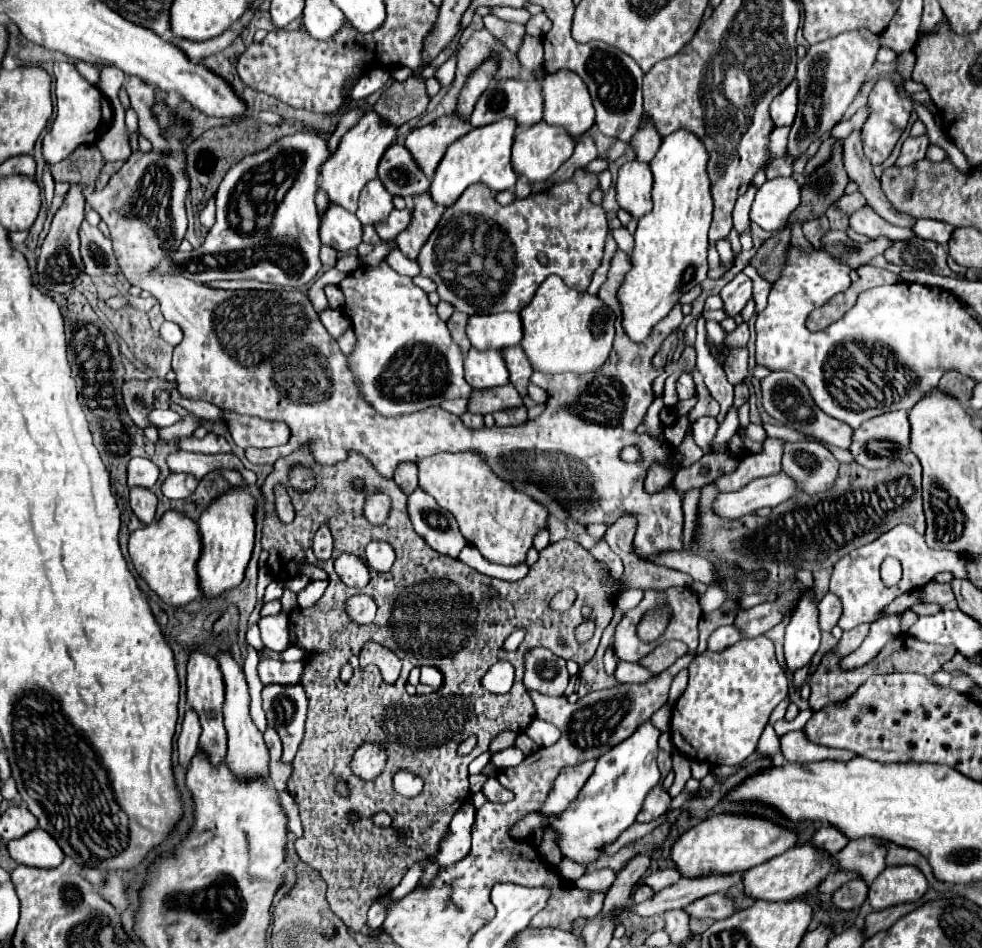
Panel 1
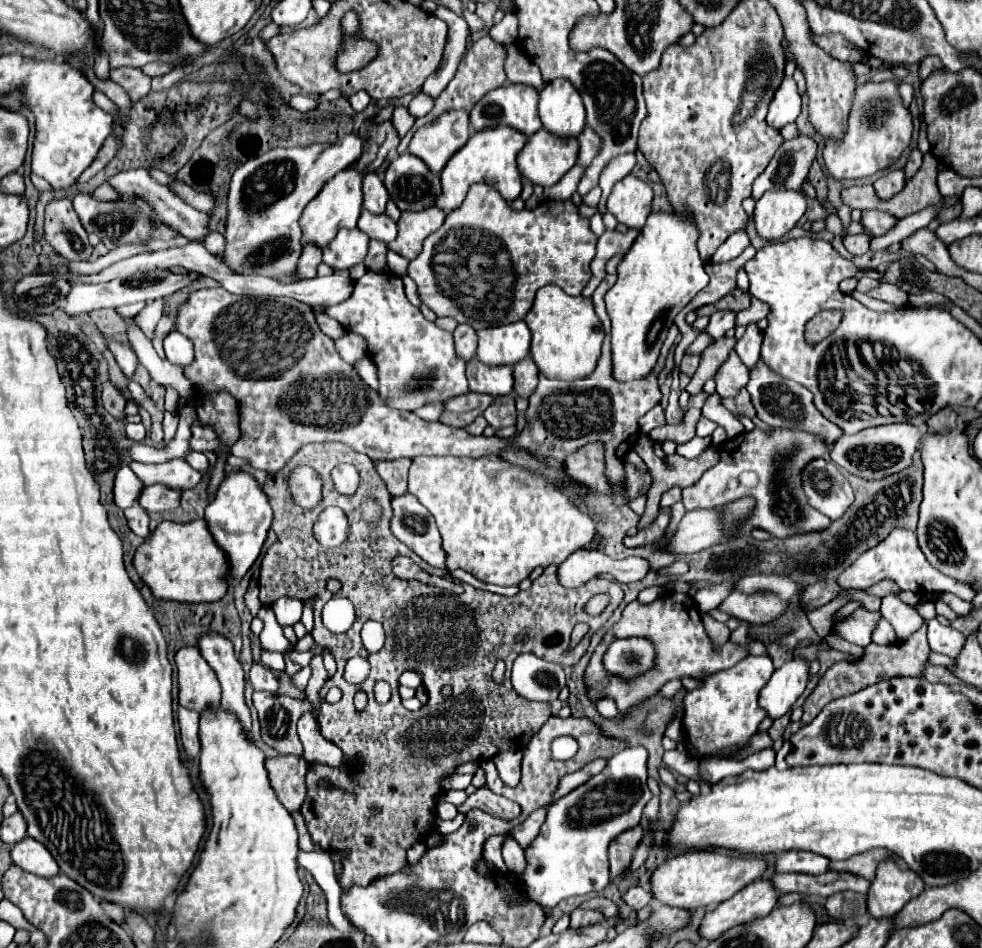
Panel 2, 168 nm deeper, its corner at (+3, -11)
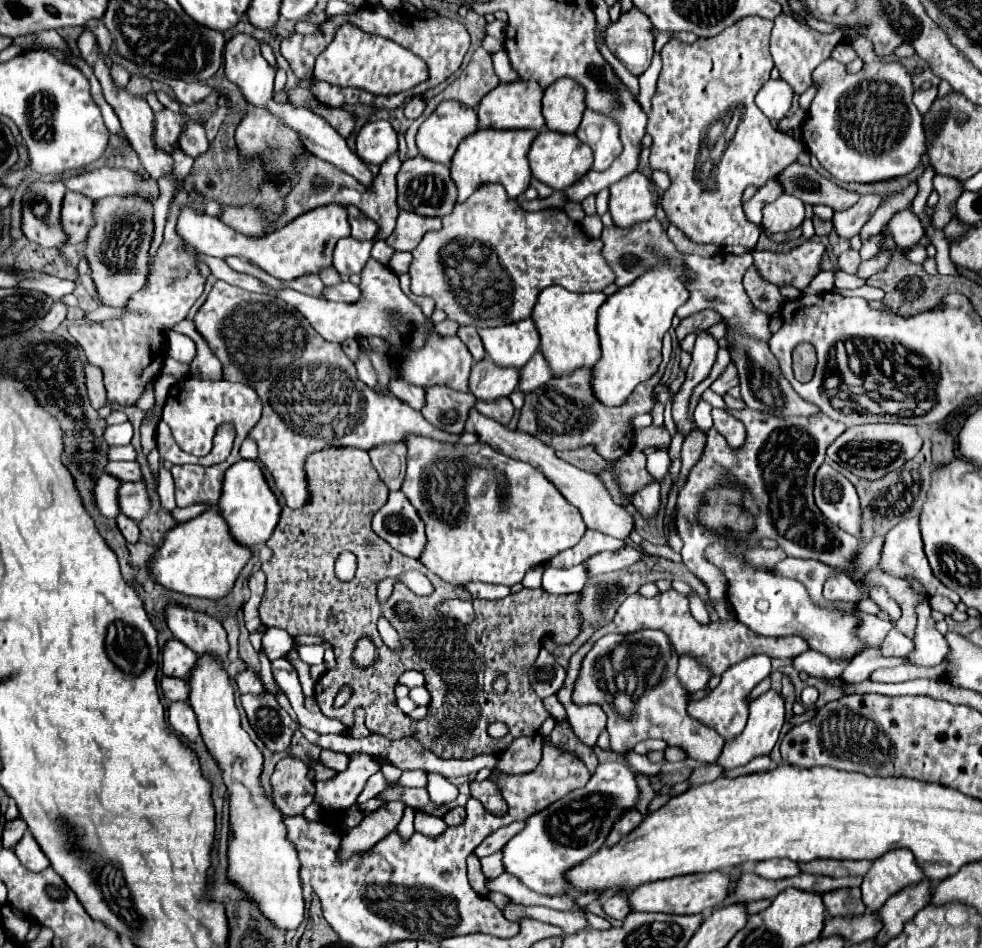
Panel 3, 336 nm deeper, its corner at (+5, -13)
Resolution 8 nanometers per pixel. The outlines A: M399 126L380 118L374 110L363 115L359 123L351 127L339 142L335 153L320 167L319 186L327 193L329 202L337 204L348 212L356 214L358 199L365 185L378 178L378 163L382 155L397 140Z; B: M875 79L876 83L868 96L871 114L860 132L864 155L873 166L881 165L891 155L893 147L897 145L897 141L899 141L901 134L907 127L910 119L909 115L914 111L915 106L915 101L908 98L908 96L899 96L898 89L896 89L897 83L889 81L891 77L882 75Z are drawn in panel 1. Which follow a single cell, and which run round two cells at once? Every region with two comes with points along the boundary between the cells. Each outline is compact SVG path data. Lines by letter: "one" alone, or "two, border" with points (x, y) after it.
A: one
B: one

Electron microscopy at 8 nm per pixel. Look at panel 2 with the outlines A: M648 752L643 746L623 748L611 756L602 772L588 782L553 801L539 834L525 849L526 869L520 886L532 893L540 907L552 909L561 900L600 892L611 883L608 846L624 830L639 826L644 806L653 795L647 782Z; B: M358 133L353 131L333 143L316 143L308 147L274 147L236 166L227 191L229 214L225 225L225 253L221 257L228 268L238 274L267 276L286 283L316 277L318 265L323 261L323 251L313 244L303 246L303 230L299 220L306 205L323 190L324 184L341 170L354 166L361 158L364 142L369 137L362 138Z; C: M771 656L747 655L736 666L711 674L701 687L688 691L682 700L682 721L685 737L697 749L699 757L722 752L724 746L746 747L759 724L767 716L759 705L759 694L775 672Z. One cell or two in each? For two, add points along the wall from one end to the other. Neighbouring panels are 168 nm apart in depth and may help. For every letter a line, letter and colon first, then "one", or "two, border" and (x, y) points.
A: one
B: two, border (303, 246), (293, 273), (296, 279)
C: one

